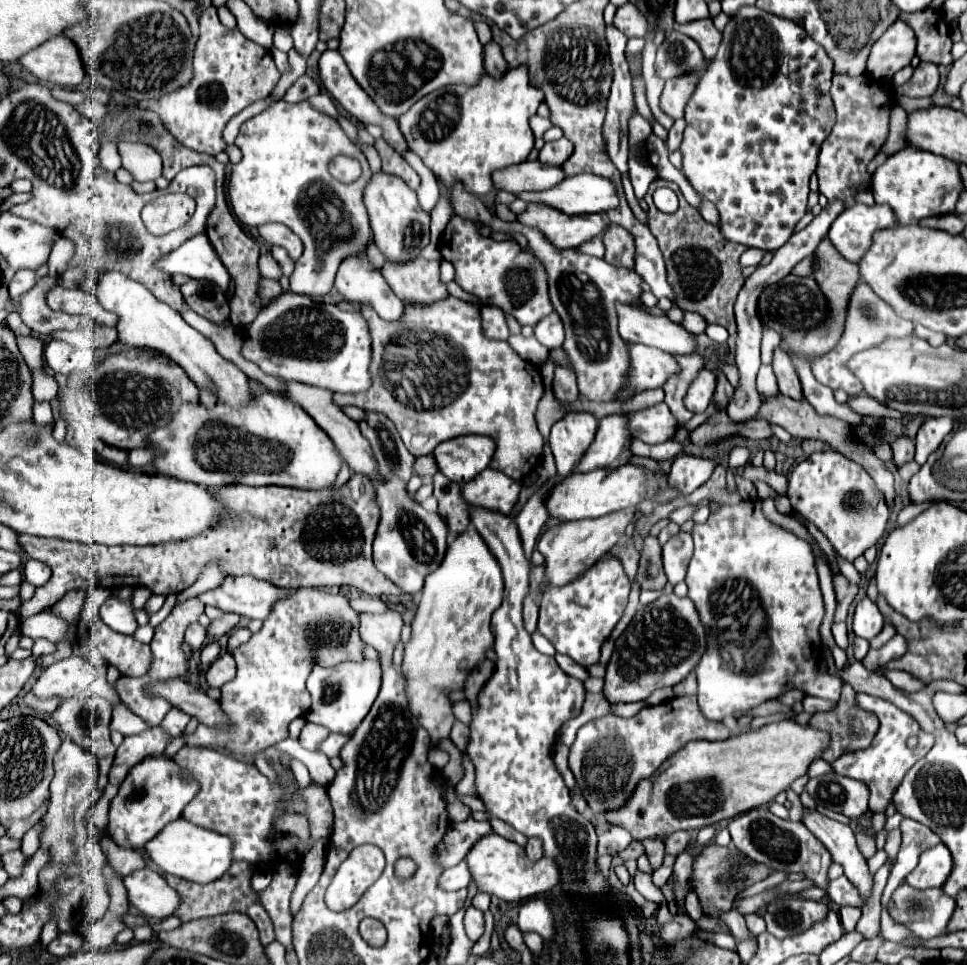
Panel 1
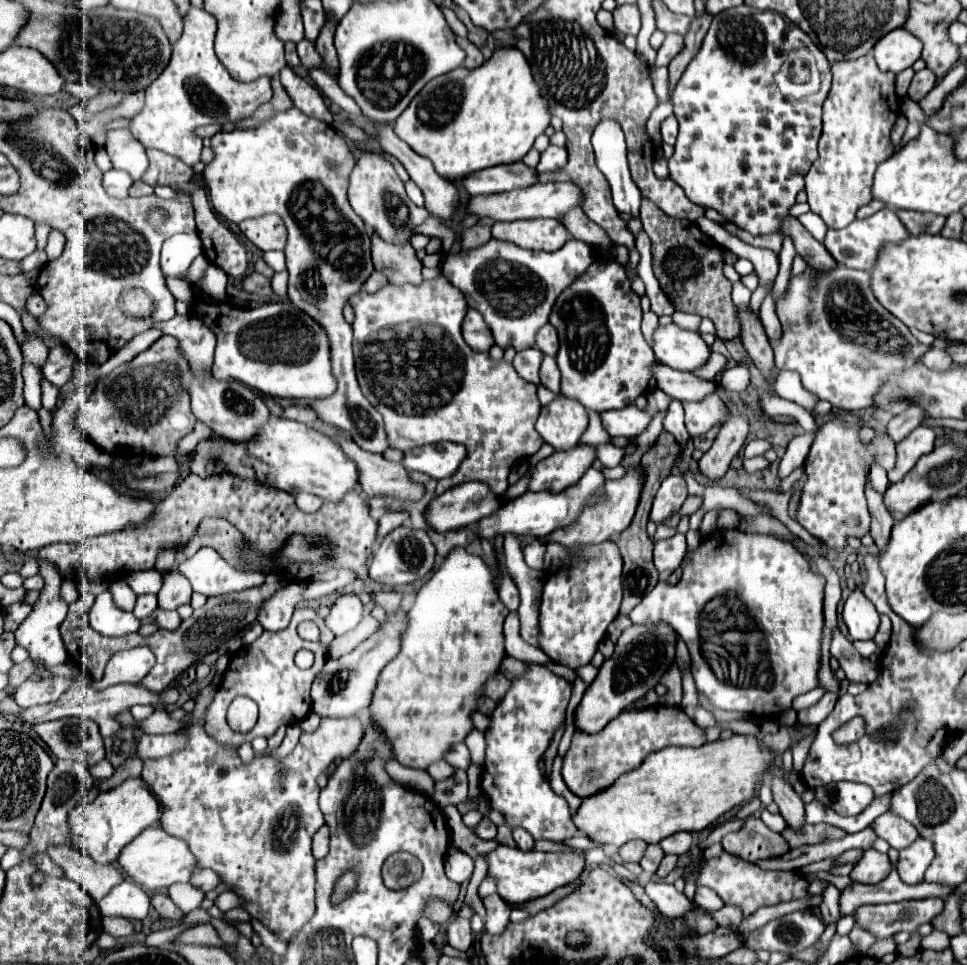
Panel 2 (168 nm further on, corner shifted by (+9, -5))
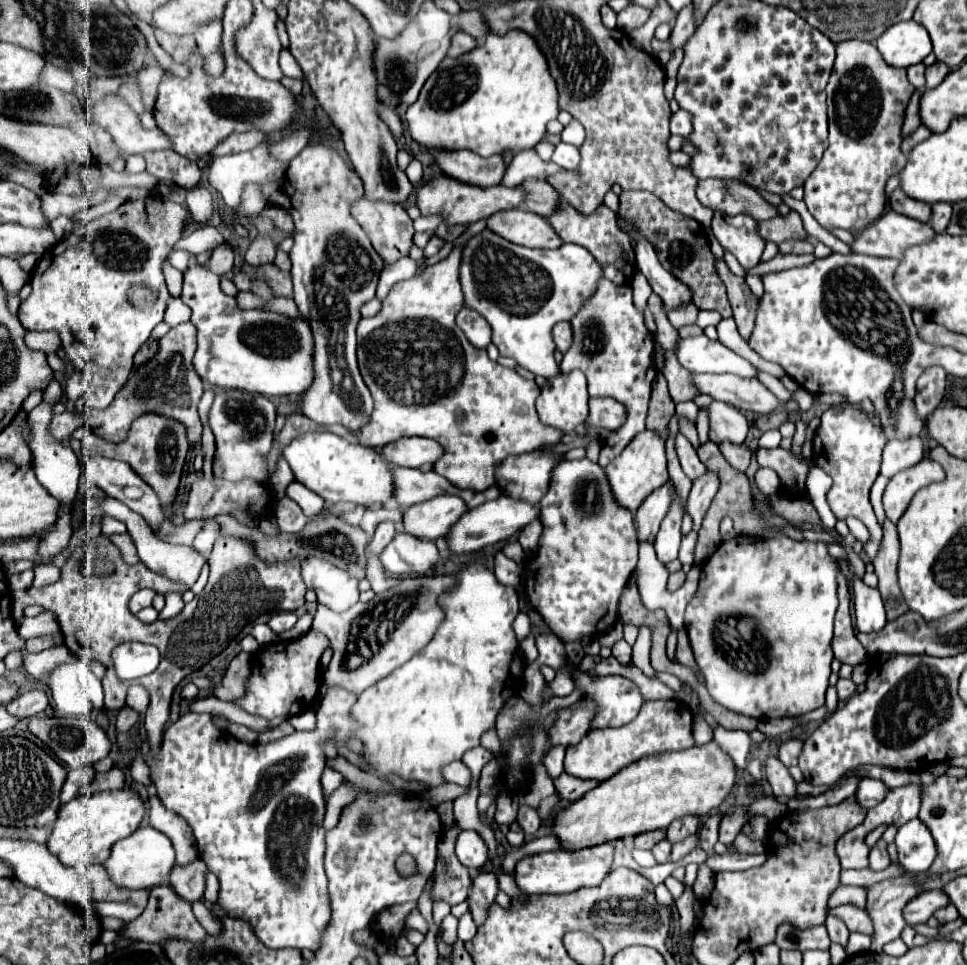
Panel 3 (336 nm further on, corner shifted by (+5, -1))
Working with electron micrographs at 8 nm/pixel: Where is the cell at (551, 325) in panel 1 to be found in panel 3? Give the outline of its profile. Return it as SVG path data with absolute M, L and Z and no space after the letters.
M558 322L552 330L554 334L554 342L556 342L556 348L564 354L570 346L572 346L572 326L570 322Z

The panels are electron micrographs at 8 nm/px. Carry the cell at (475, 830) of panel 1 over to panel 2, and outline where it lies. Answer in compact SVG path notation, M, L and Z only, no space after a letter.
M482 818L482 820L476 824L474 834L476 834L478 838L482 838L482 840L492 840L492 838L496 836L496 826L494 826L490 820Z

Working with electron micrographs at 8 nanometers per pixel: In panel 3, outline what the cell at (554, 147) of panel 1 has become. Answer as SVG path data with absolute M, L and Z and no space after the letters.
M560 142L554 150L554 156L552 156L552 162L566 168L566 170L576 170L578 164L580 164L580 152L576 146L570 146L570 144L564 144Z

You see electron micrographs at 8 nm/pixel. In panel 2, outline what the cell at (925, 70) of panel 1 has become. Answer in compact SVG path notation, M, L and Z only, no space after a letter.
M928 68L916 72L914 78L912 78L912 82L910 82L910 88L908 88L908 98L912 98L914 102L922 100L934 88L934 84L936 84L934 72L930 72Z

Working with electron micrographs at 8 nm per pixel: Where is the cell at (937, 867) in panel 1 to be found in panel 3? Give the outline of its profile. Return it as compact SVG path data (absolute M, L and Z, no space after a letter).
M912 818L912 822L904 824L898 830L896 846L898 846L898 860L908 872L924 872L936 858L934 838L928 826L920 822L920 818Z

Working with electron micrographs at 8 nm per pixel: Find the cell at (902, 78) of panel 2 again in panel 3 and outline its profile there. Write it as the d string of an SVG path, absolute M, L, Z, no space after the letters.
M924 62L914 64L914 66L908 68L908 80L916 86L918 92L926 90L926 86L924 86L924 72L926 72L926 64L924 64Z

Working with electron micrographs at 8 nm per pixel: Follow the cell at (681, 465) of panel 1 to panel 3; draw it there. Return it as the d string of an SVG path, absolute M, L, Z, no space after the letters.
M666 482L664 486L656 488L646 502L636 512L636 530L638 530L638 542L650 542L654 544L658 528L662 518L666 516L670 508L670 496L672 496L672 482Z

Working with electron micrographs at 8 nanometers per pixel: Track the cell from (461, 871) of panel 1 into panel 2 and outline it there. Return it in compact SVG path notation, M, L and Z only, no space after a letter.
M450 848L446 854L446 860L444 860L444 866L446 866L448 880L462 884L464 880L470 880L472 870L474 870L474 860L468 854L464 854L456 848Z

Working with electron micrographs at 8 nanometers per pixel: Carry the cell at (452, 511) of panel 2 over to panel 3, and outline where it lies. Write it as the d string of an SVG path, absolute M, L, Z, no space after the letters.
M436 496L428 502L410 506L404 510L402 524L406 534L426 538L426 540L438 540L448 534L450 526L466 512L466 504L460 496Z

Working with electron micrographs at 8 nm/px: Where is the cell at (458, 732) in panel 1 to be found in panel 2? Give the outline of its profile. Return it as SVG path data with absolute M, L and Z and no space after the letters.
M458 742L458 744L452 746L452 750L444 756L444 760L446 760L448 764L456 766L456 768L466 770L468 764L470 764L470 752L468 752L468 748L466 748L464 742Z

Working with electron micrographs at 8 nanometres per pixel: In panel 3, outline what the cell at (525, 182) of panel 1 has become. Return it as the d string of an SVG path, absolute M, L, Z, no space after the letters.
M430 150L434 156L436 166L466 184L488 188L496 186L502 180L502 174L506 170L504 160L496 154L492 158L480 158L478 154L472 154L470 150L452 150L452 154L440 154L440 150Z

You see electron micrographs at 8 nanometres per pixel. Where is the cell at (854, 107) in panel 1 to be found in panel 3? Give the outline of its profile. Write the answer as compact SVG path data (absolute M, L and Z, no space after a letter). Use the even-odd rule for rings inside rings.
M848 40L836 44L836 62L826 94L830 146L826 148L820 166L816 166L804 182L804 202L822 228L860 232L884 212L886 180L906 166L906 156L900 150L900 128L914 86L908 82L904 68L886 66L874 44ZM860 102L866 102L866 110L862 110L864 106L860 106ZM860 112L870 112L866 124L858 122L856 116Z

